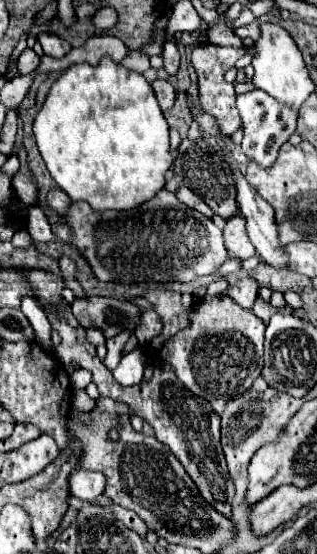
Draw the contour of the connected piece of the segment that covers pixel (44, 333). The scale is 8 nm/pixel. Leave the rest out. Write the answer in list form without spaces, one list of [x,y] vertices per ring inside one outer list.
[[[25,296],[21,298],[21,312],[29,318],[33,330],[35,330],[35,338],[37,338],[37,344],[41,344],[47,352],[55,352],[49,338],[51,338],[51,324],[43,312],[43,308],[31,298],[31,296]]]

